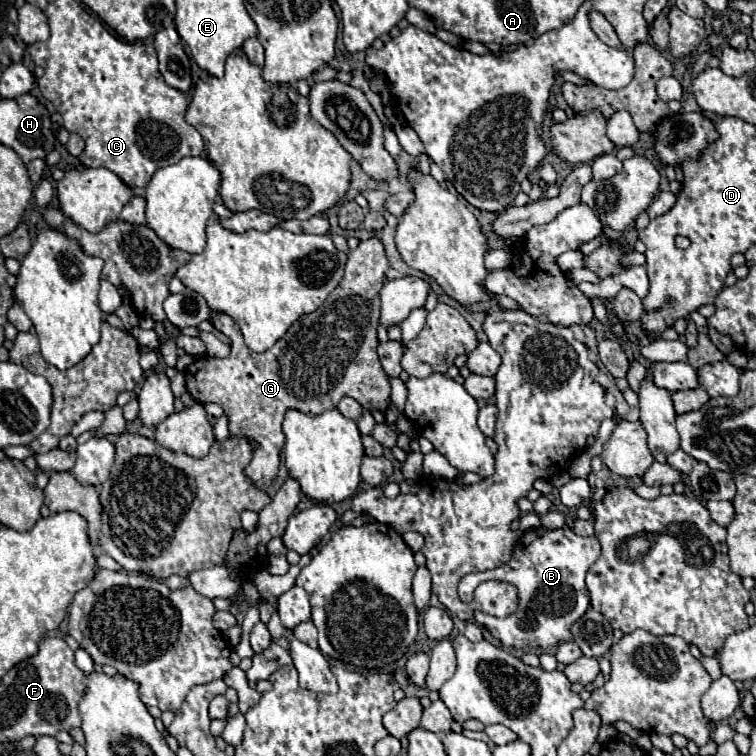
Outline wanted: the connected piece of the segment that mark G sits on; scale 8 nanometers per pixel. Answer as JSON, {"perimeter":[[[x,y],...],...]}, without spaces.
{"perimeter":[[[372,237],[368,241],[362,241],[354,251],[348,255],[346,273],[340,285],[328,295],[328,299],[318,307],[314,313],[300,317],[282,339],[276,341],[274,347],[270,347],[264,353],[254,353],[246,347],[240,327],[232,321],[232,317],[220,313],[212,315],[214,327],[224,333],[230,343],[230,355],[224,359],[216,357],[204,357],[194,361],[186,369],[186,389],[198,403],[218,403],[224,407],[224,413],[228,417],[228,429],[230,435],[242,435],[248,441],[254,443],[254,457],[244,467],[246,477],[252,479],[252,483],[258,489],[268,489],[272,479],[278,475],[280,465],[280,451],[284,445],[284,433],[282,433],[282,415],[288,409],[296,409],[306,415],[320,415],[328,409],[334,409],[342,397],[352,397],[360,401],[360,405],[368,411],[386,411],[390,403],[390,381],[384,375],[380,367],[380,359],[376,353],[378,337],[376,329],[380,323],[380,289],[386,279],[386,271],[390,269],[384,245],[378,237]]]}

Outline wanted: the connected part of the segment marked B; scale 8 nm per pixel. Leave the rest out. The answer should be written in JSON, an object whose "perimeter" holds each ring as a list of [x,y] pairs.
{"perimeter":[[[544,527],[530,529],[520,537],[512,553],[512,559],[504,563],[504,567],[472,573],[460,579],[458,597],[464,603],[470,603],[474,589],[482,581],[490,579],[500,579],[516,585],[520,591],[520,607],[516,613],[512,613],[508,619],[492,619],[492,615],[484,615],[484,611],[474,609],[476,623],[484,625],[492,633],[492,637],[496,637],[504,647],[554,649],[556,645],[560,645],[560,641],[572,639],[570,633],[572,623],[578,621],[590,605],[584,577],[588,567],[598,557],[600,557],[600,543],[596,537],[580,537],[568,527],[552,531]]]}

